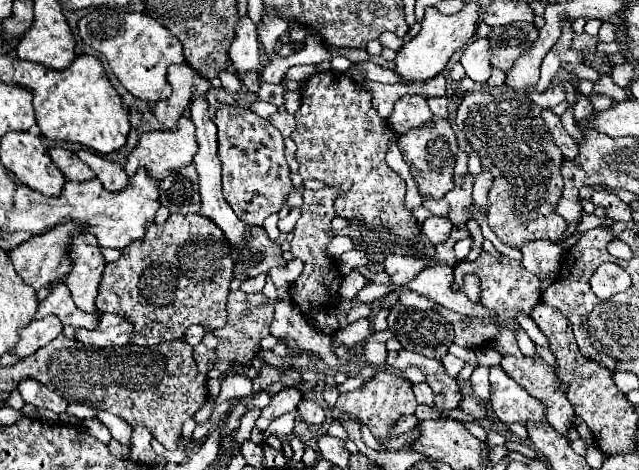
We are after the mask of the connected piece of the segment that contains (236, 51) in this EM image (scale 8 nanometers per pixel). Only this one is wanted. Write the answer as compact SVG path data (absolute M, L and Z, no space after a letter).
M240 18L238 32L230 48L230 58L240 78L244 78L248 72L260 70L260 40L250 18Z

